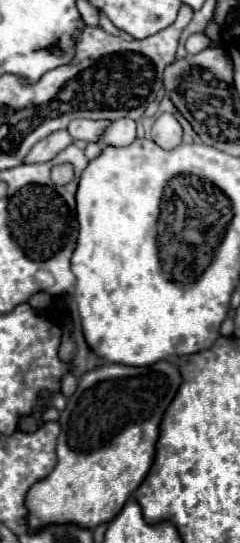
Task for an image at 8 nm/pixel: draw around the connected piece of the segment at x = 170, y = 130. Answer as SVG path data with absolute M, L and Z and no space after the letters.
M164 112L156 118L152 126L152 140L166 150L176 148L182 142L182 126L174 114Z

